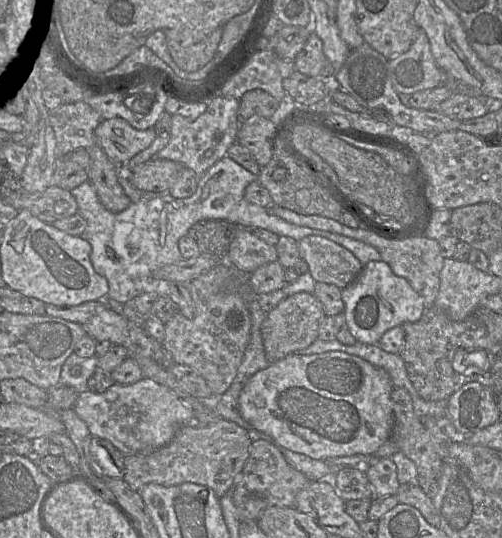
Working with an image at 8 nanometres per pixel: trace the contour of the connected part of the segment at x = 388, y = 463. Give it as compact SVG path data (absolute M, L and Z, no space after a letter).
M380 458L366 468L365 473L374 491L374 498L395 495L400 483L394 462L388 458Z

